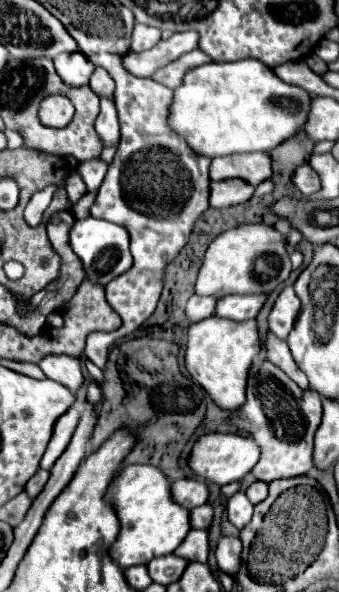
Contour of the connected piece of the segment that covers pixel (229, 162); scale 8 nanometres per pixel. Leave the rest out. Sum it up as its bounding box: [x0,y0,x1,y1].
[211,152,271,184]

